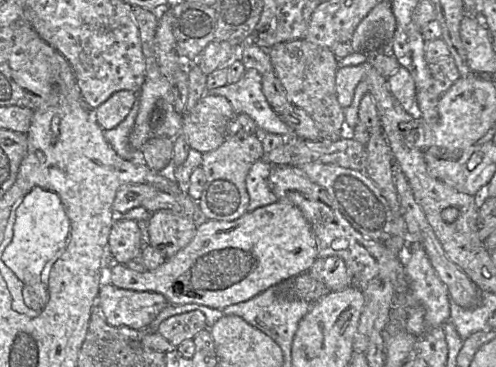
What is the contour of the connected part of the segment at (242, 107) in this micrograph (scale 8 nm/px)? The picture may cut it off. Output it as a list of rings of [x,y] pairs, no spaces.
[[[255,69],[246,70],[241,79],[236,83],[227,84],[212,90],[206,89],[205,94],[225,97],[230,102],[235,115],[247,114],[255,121],[260,133],[278,134],[286,139],[293,136],[291,129],[280,119],[264,96],[262,91],[262,74]]]

